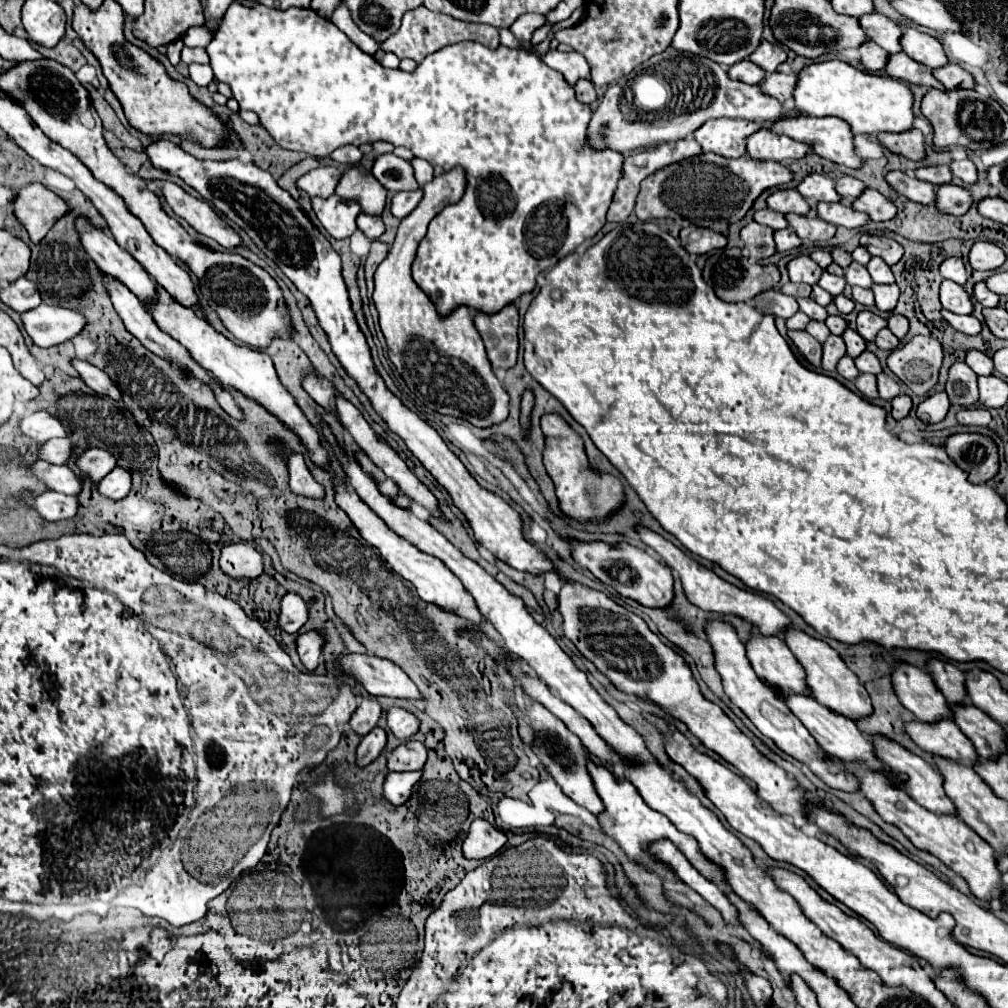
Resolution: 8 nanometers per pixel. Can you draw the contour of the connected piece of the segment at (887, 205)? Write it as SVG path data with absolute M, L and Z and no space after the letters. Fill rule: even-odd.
M867 189L855 203L853 203L853 209L857 211L863 211L871 217L871 221L889 221L895 217L897 213L897 207L893 201L885 199L879 191L873 191L873 189Z

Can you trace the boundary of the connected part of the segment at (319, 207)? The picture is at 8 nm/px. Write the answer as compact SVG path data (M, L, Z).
M331 195L327 199L313 197L311 205L313 205L313 211L315 211L317 219L321 221L321 225L325 227L325 231L333 239L351 237L351 233L357 229L355 219L361 211L359 203L353 203L349 199L341 199L337 195Z

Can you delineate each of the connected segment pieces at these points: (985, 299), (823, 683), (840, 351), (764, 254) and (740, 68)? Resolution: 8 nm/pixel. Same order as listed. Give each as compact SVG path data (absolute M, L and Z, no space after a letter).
M977 283L973 295L975 295L975 299L977 299L983 307L997 307L997 305L999 305L999 295L993 293L993 291L989 291L985 283Z
M799 629L785 631L783 639L785 639L787 647L791 649L791 653L797 657L797 661L807 671L807 683L813 691L813 697L823 707L831 707L831 711L835 711L837 715L843 715L851 721L859 721L859 719L869 717L873 713L871 699L869 699L865 687L859 683L857 675L853 671L849 671L849 667L843 663L843 659L837 655L835 649L831 649L825 641L813 639L813 637L809 637L807 633L803 633Z
M829 335L829 339L823 343L823 363L821 367L825 371L835 371L837 361L845 355L845 343L837 335Z
M749 223L741 231L741 239L745 243L745 249L749 257L753 259L767 259L775 253L775 241L773 241L773 229L759 225L759 223Z
M745 59L729 69L729 77L743 81L747 85L759 85L765 79L765 71L761 67L757 67L755 63L751 63L749 59Z

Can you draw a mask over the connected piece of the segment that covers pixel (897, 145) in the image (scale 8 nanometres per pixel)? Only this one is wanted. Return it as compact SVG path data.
M911 129L905 133L879 133L877 139L891 153L903 155L913 161L921 161L927 155L925 147L923 147L923 135L919 129Z

